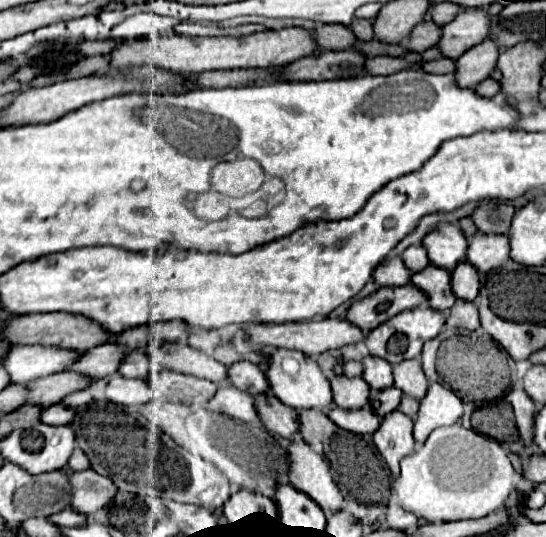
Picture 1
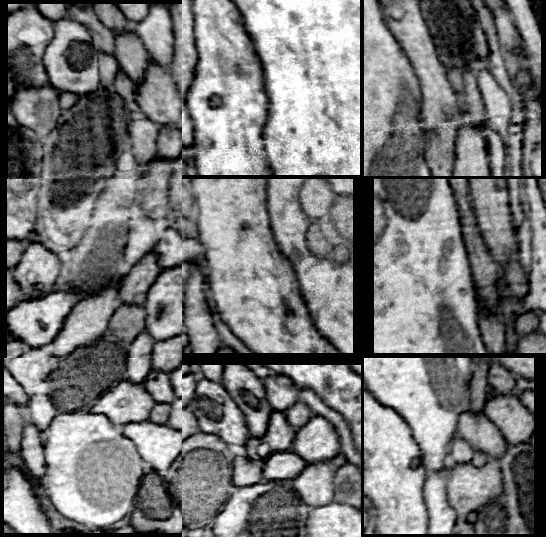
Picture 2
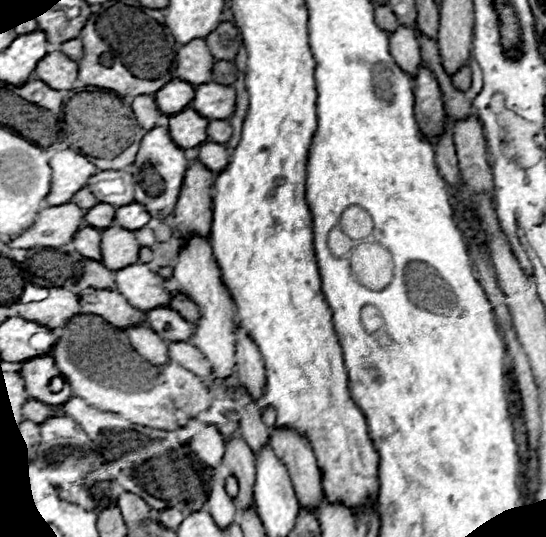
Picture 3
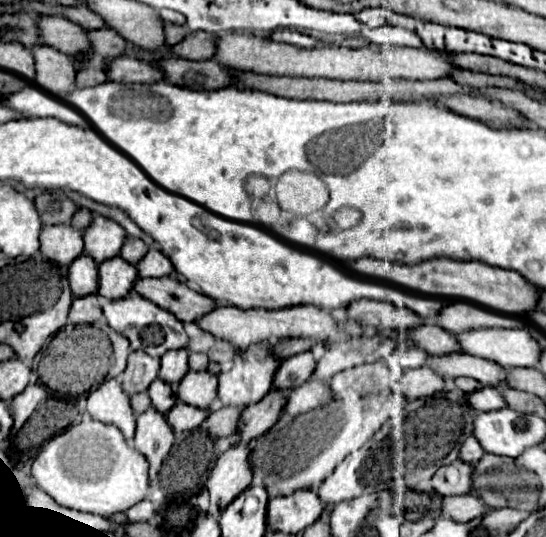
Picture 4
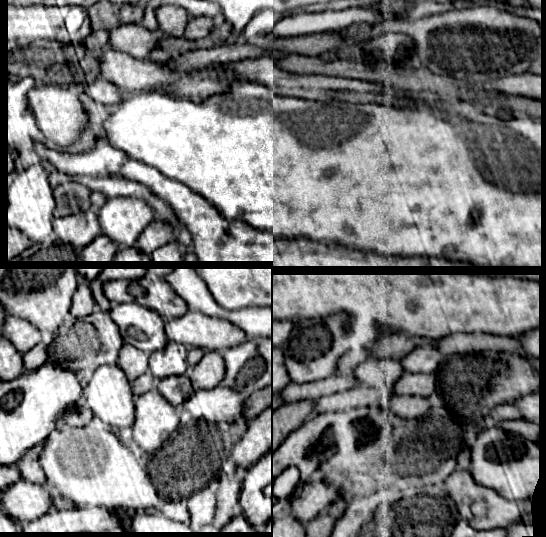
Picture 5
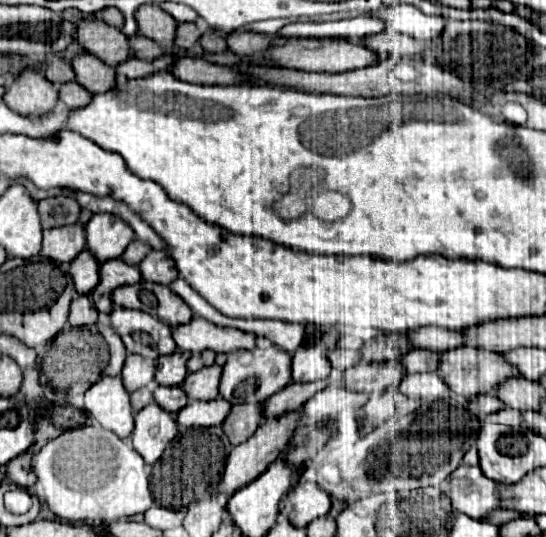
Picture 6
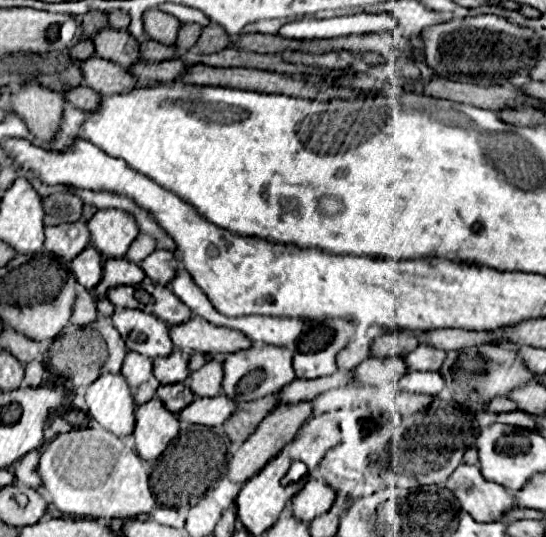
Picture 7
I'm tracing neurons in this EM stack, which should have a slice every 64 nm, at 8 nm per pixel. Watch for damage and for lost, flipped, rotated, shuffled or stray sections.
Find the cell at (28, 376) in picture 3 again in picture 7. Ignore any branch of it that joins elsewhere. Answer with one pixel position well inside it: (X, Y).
(306, 507)

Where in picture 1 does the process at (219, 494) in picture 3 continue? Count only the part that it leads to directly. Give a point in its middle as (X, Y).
(58, 415)

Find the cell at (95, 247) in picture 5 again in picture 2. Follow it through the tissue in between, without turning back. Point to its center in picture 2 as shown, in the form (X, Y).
(284, 465)

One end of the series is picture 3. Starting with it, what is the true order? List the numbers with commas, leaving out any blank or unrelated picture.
3, 4, 1, 2, 6, 7, 5

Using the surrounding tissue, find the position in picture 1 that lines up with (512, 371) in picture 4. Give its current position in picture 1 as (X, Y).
(40, 384)

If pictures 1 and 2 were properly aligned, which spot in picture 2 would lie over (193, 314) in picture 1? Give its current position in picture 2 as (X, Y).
(206, 190)

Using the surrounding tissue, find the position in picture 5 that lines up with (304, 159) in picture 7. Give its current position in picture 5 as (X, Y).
(298, 156)

